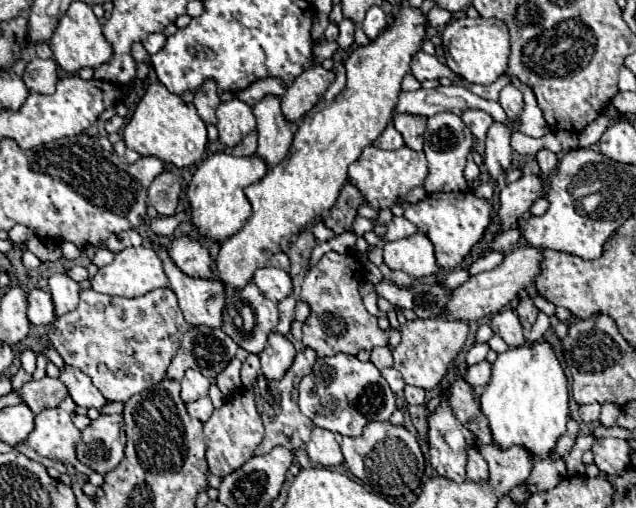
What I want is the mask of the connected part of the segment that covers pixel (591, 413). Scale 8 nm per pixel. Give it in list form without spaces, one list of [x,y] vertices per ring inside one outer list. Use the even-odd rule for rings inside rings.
[[[594,402],[594,404],[582,404],[580,406],[580,418],[584,422],[596,422],[600,418],[600,404]]]

